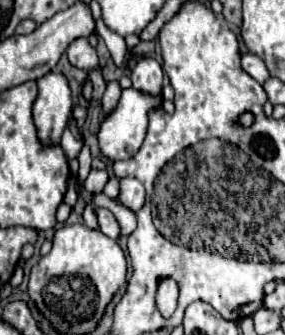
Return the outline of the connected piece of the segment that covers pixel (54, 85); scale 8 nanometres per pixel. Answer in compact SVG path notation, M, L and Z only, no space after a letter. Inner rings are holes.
M45 74L37 80L39 96L33 104L33 122L43 146L57 146L71 116L71 90L63 74Z

